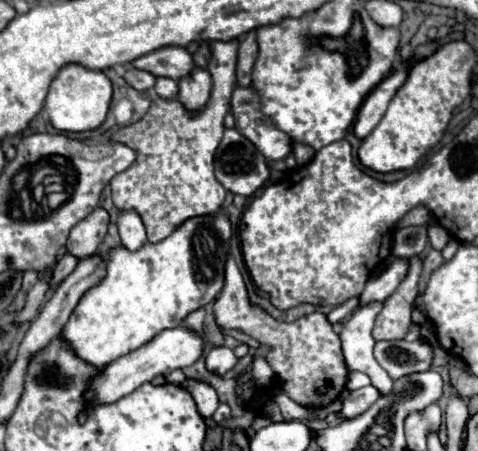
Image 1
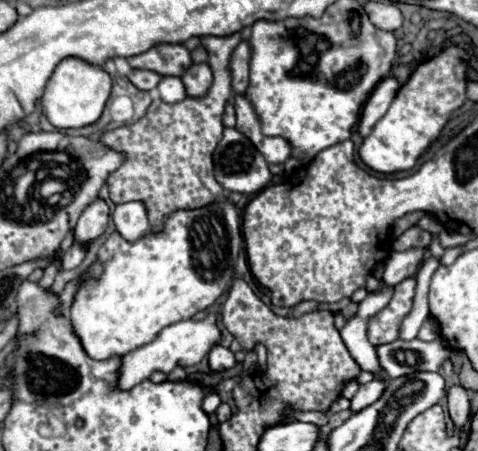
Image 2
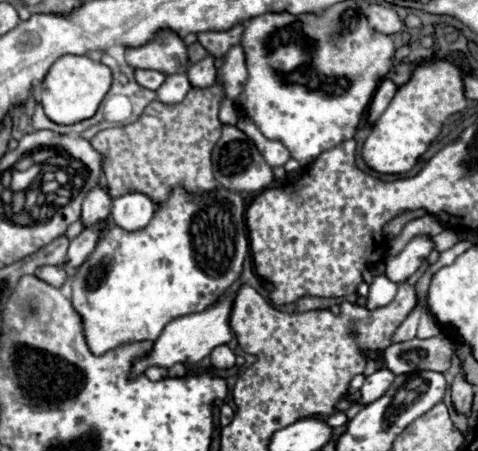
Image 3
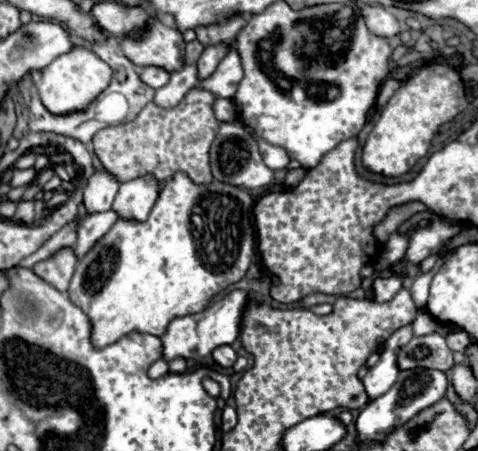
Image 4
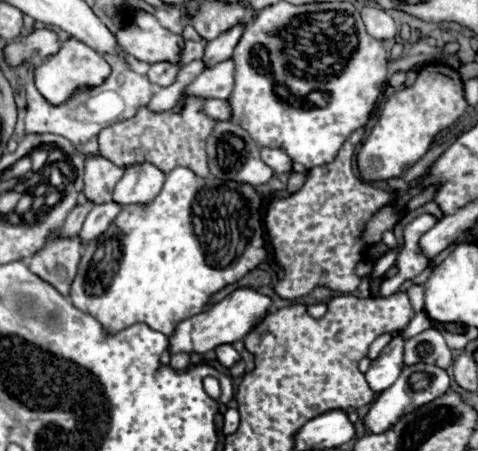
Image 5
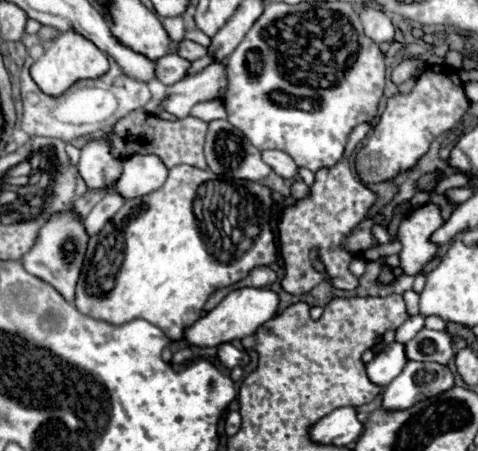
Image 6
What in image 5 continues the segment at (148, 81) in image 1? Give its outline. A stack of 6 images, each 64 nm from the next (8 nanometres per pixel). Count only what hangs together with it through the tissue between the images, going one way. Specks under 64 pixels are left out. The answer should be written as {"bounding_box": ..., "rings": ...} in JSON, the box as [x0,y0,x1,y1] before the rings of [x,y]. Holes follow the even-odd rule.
{"bounding_box":[146,62,180,86],"rings":[[[160,62],[160,64],[150,66],[146,78],[150,82],[158,84],[158,86],[170,86],[174,82],[178,70],[180,70],[180,64],[164,64],[164,62]]]}

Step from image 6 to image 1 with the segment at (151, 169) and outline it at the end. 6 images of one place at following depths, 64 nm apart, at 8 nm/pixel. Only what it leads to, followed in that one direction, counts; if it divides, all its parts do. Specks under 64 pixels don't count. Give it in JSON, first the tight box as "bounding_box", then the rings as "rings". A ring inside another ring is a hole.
{"bounding_box":[118,210,146,252],"rings":[[[124,210],[118,216],[118,230],[122,238],[122,246],[130,252],[140,250],[146,244],[146,230],[140,216],[132,210]]]}

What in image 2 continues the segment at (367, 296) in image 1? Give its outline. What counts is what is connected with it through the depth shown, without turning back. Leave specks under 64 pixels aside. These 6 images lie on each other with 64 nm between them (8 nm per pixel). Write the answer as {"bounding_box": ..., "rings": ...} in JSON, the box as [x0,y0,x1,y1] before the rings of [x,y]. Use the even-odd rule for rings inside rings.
{"bounding_box":[366,248,424,294],"rings":[[[412,248],[406,252],[392,252],[390,258],[386,260],[386,270],[384,270],[382,278],[374,278],[374,276],[368,278],[366,292],[368,294],[380,292],[384,286],[396,286],[404,278],[414,276],[422,258],[424,258],[424,250],[420,250],[420,248]]]}

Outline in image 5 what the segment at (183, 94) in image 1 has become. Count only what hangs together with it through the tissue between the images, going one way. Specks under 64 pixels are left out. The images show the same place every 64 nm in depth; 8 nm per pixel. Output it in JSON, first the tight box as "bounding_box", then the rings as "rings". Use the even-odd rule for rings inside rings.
{"bounding_box":[202,24,244,68],"rings":[[[240,24],[240,26],[232,28],[232,32],[224,32],[224,36],[218,36],[216,40],[208,42],[208,44],[206,44],[204,58],[202,58],[204,64],[206,64],[208,68],[212,68],[212,66],[216,66],[218,62],[228,60],[228,58],[232,56],[232,52],[234,52],[234,48],[236,48],[242,32],[244,32],[244,26]]]}

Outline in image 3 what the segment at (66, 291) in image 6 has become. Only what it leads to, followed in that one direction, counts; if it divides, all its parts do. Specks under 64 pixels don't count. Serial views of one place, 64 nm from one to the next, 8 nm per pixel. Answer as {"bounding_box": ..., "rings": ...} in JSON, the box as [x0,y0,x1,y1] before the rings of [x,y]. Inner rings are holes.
{"bounding_box":[36,266,66,288],"rings":[[[42,266],[42,268],[36,270],[36,276],[40,280],[60,288],[64,284],[64,280],[66,280],[66,270],[64,270],[64,266]]]}

